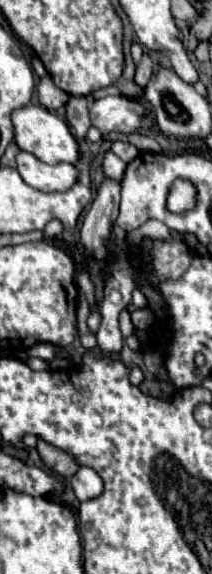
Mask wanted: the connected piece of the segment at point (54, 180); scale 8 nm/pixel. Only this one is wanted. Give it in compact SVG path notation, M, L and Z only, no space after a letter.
M18 153L18 171L22 179L44 193L62 193L68 191L80 177L80 169L72 163L56 163L48 165L34 157L32 153Z

